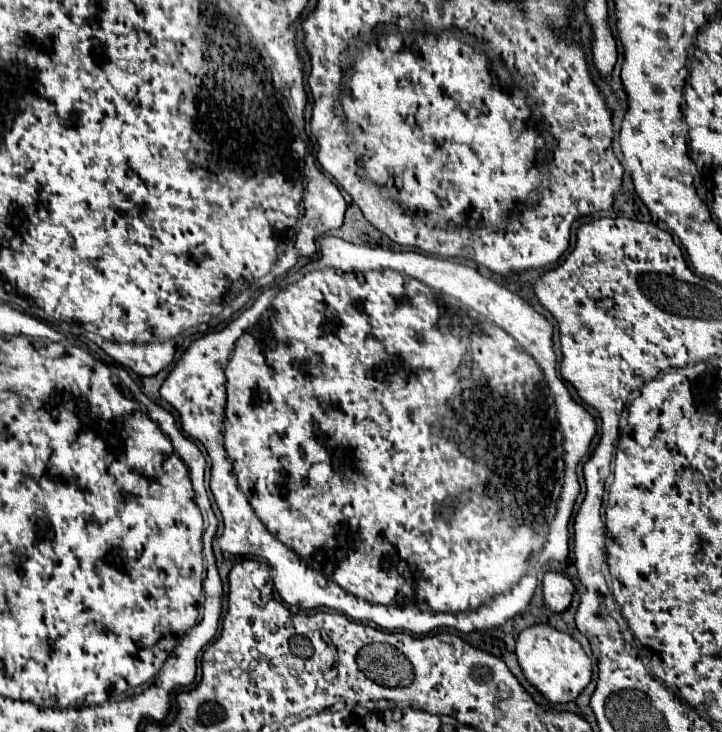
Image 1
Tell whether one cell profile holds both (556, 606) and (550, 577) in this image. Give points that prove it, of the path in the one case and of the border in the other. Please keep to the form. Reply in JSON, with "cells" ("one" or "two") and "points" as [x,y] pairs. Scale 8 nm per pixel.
{"cells":"one","points":[[549,599]]}

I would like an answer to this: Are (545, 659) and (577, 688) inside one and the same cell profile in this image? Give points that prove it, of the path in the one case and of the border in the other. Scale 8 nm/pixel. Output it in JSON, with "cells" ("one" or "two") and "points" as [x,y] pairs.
{"cells":"one","points":[[562,671]]}

